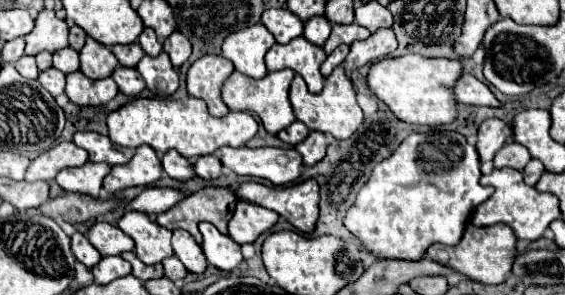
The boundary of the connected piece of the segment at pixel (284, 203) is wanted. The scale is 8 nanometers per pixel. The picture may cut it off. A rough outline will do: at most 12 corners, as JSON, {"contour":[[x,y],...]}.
{"contour":[[314,179],[240,183],[236,197],[276,211],[302,233],[318,221]]}

